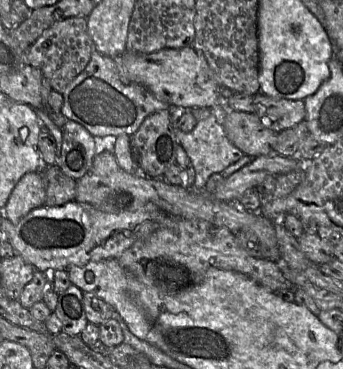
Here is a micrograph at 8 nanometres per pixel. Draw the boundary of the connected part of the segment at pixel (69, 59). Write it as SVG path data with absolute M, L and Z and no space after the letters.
M69 17L55 22L45 30L24 52L25 63L39 69L49 81L51 88L63 93L66 87L88 65L94 44L88 31L87 19Z

